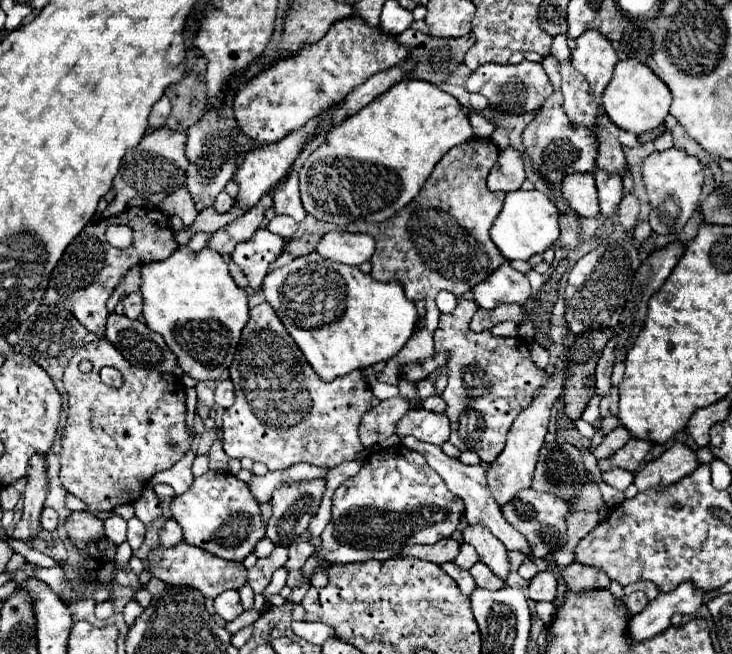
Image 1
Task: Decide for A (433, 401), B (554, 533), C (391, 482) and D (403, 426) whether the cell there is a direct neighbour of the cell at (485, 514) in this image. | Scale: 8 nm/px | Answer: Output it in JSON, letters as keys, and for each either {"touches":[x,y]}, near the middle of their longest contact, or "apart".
{"A":"apart","B":{"touches":[518,531]},"C":{"touches":[437,474]},"D":{"touches":[420,440]}}

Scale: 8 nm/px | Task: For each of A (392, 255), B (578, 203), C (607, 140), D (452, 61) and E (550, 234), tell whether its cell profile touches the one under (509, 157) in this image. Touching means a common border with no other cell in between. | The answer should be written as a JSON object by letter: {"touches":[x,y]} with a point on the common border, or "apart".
{"A":{"touches":[489,173]},"B":"apart","C":"apart","D":"apart","E":{"touches":[512,190]}}

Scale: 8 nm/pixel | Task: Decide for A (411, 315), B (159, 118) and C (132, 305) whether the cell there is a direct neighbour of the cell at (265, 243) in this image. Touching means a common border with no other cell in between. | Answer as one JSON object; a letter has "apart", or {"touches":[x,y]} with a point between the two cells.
{"A":{"touches":[262,280]},"B":"apart","C":"apart"}

